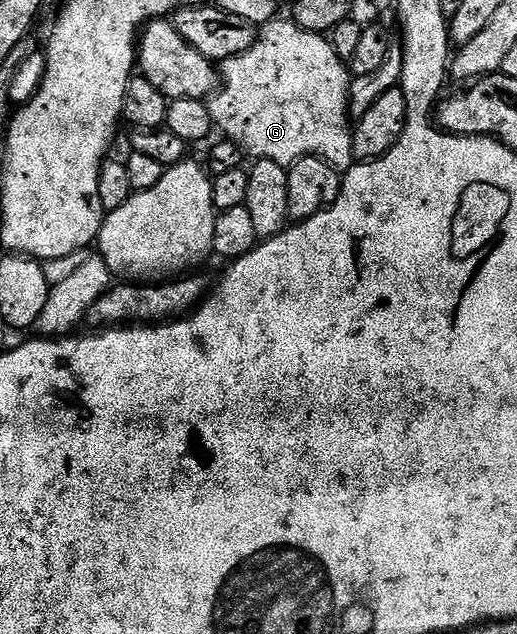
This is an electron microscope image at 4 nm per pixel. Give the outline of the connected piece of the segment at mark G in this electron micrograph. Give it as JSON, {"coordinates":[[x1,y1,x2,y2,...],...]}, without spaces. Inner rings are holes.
{"coordinates":[[276,17,270,23,262,24,255,43,245,53,234,55,232,59,224,59,221,63,221,86,215,94,210,96,211,121,216,128,224,131,223,135,228,140,242,147,248,156,255,159,268,159,277,161,277,165,288,168,298,159,315,155,325,160,332,168,340,173,345,173,348,168,354,166,355,158,352,153,352,128,350,119,350,80,351,75,348,66,343,62,333,49,330,40,318,32,301,30,294,21,287,23,282,17]]}

